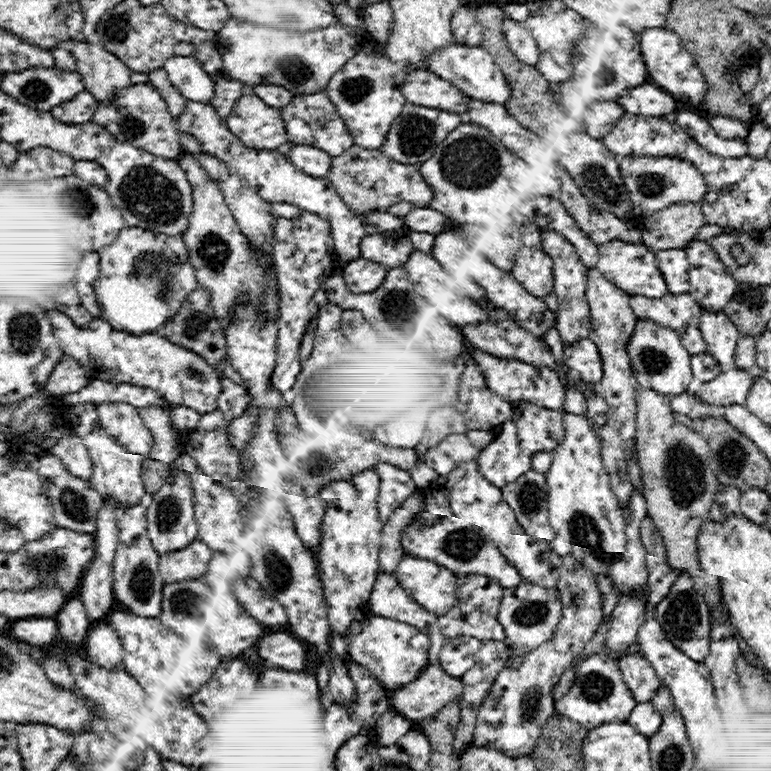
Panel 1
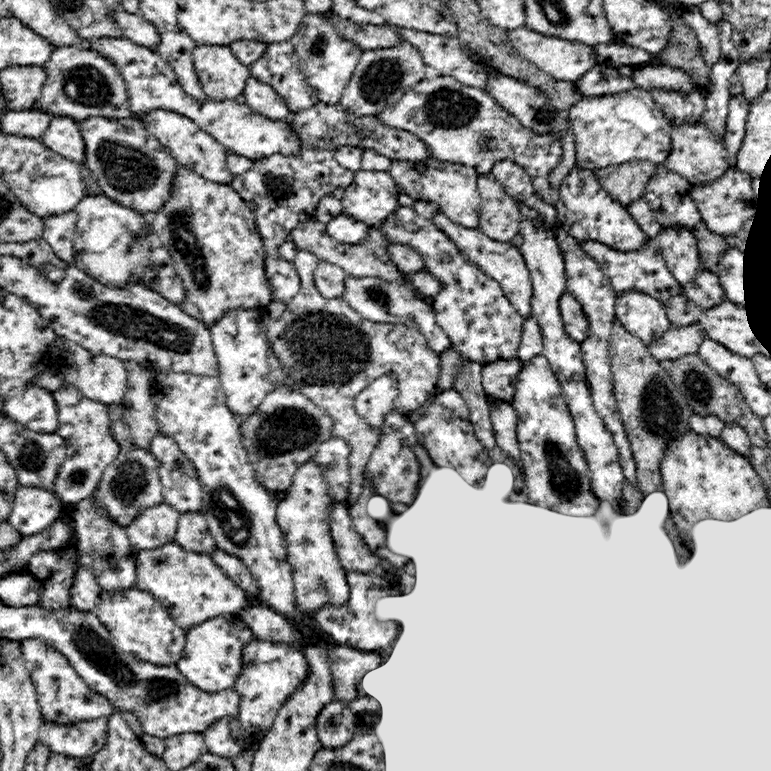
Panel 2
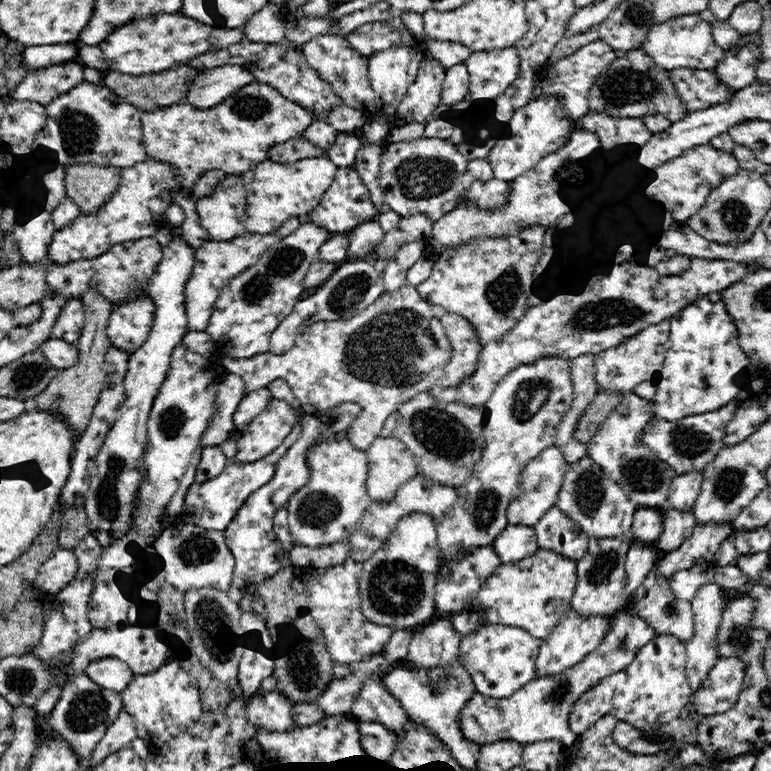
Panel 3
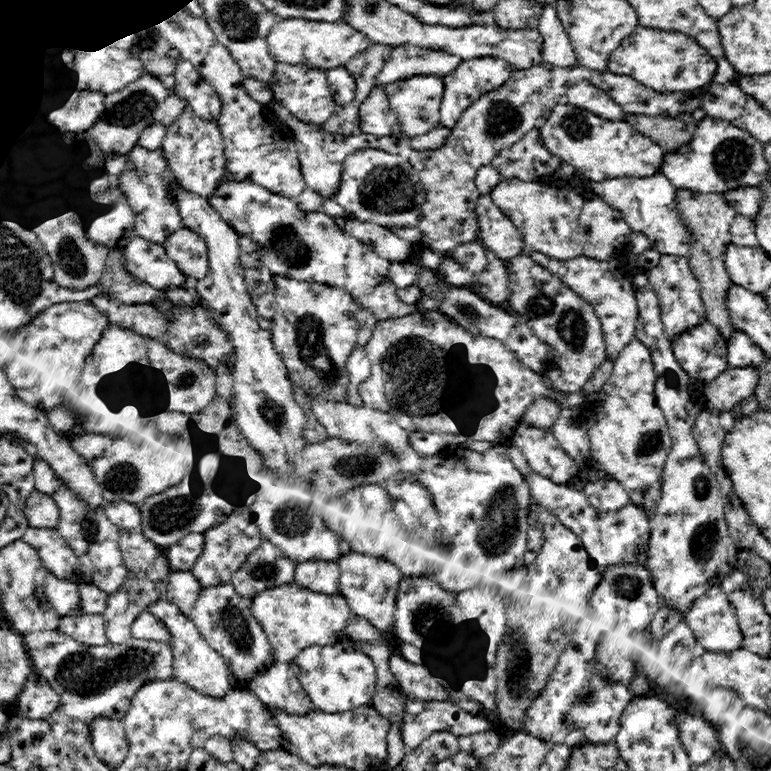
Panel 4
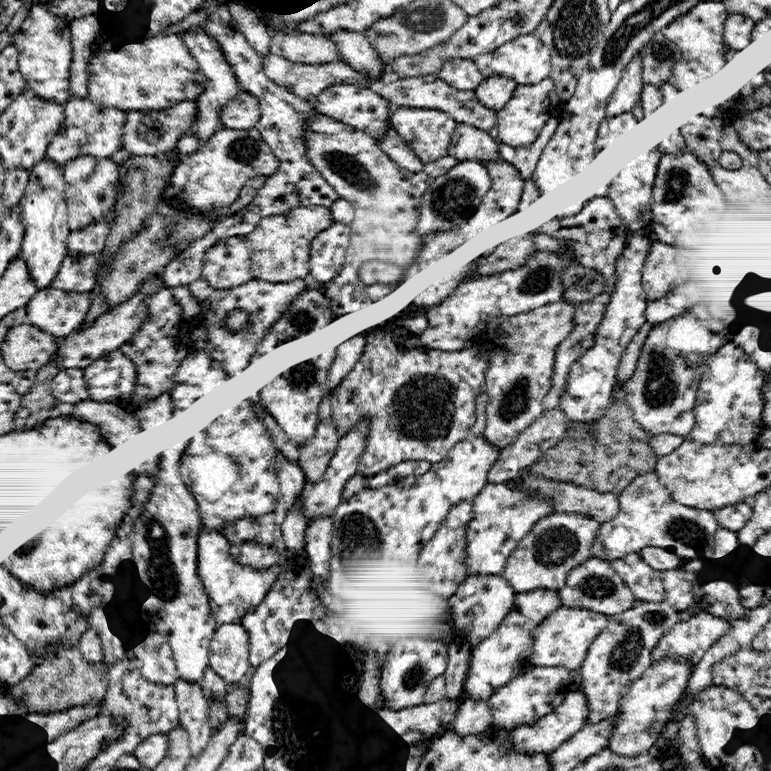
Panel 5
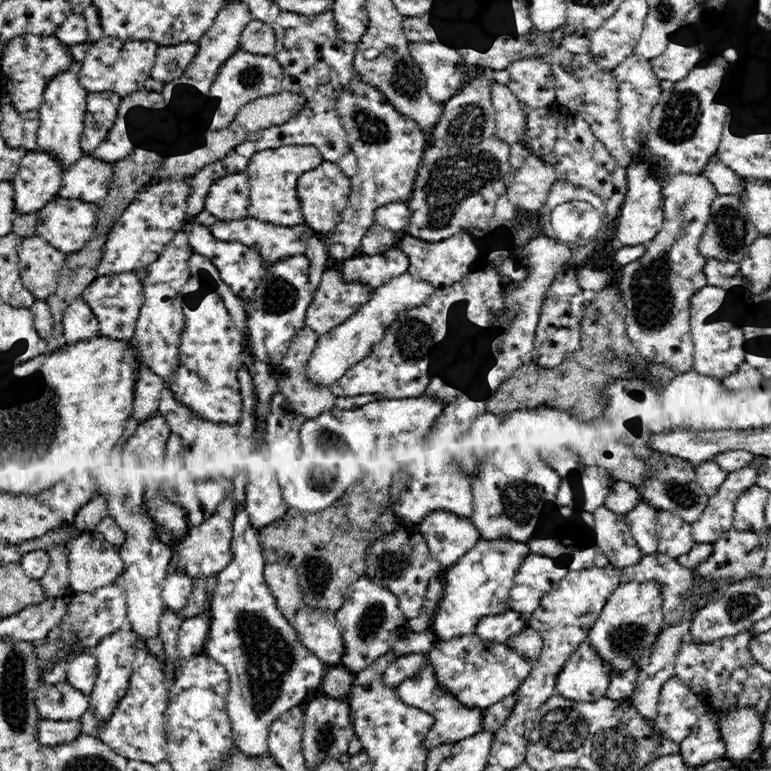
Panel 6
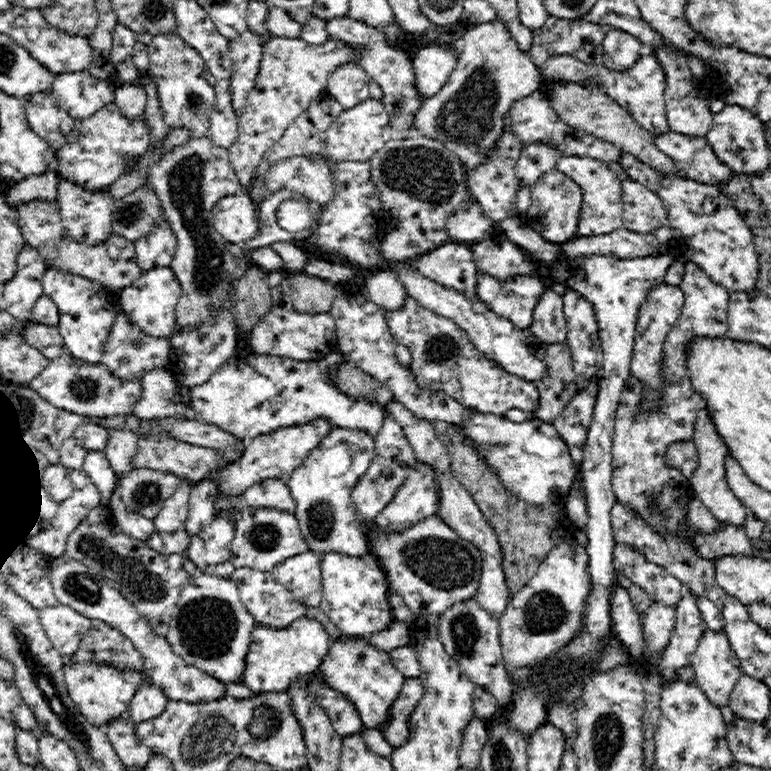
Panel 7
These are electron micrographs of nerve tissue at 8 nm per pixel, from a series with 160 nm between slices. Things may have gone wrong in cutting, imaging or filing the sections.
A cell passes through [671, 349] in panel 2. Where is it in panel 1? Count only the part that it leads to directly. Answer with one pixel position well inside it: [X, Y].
[730, 388]

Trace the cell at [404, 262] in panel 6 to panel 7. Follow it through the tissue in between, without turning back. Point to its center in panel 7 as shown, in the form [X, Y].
[515, 299]

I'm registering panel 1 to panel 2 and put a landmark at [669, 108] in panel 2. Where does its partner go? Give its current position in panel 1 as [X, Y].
[717, 163]

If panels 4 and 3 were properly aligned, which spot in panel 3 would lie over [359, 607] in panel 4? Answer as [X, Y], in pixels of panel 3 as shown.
[461, 585]

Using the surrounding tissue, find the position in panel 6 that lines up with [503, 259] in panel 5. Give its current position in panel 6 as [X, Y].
[508, 189]

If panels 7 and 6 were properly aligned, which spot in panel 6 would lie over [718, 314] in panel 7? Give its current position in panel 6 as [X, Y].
[141, 292]

